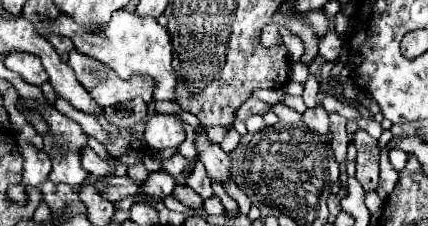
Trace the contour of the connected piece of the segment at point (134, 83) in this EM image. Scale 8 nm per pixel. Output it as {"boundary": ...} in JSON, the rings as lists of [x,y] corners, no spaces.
{"boundary":[[[72,50],[68,64],[98,106],[114,106],[136,96],[140,96],[144,102],[152,100],[154,82],[146,74],[134,74],[130,80],[122,80],[108,66],[80,54],[78,50]]]}

